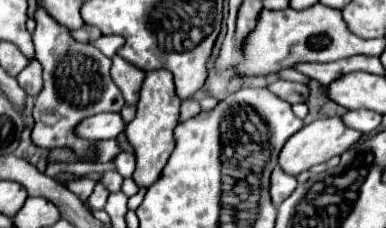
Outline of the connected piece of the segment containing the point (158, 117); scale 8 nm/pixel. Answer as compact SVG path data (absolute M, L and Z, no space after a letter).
M155 69L147 71L141 93L139 93L139 103L137 103L137 115L135 119L125 127L125 135L135 149L135 173L133 181L137 183L139 189L149 189L161 175L171 151L173 151L173 129L179 119L179 97L175 95L175 85L173 85L173 73L167 69Z

